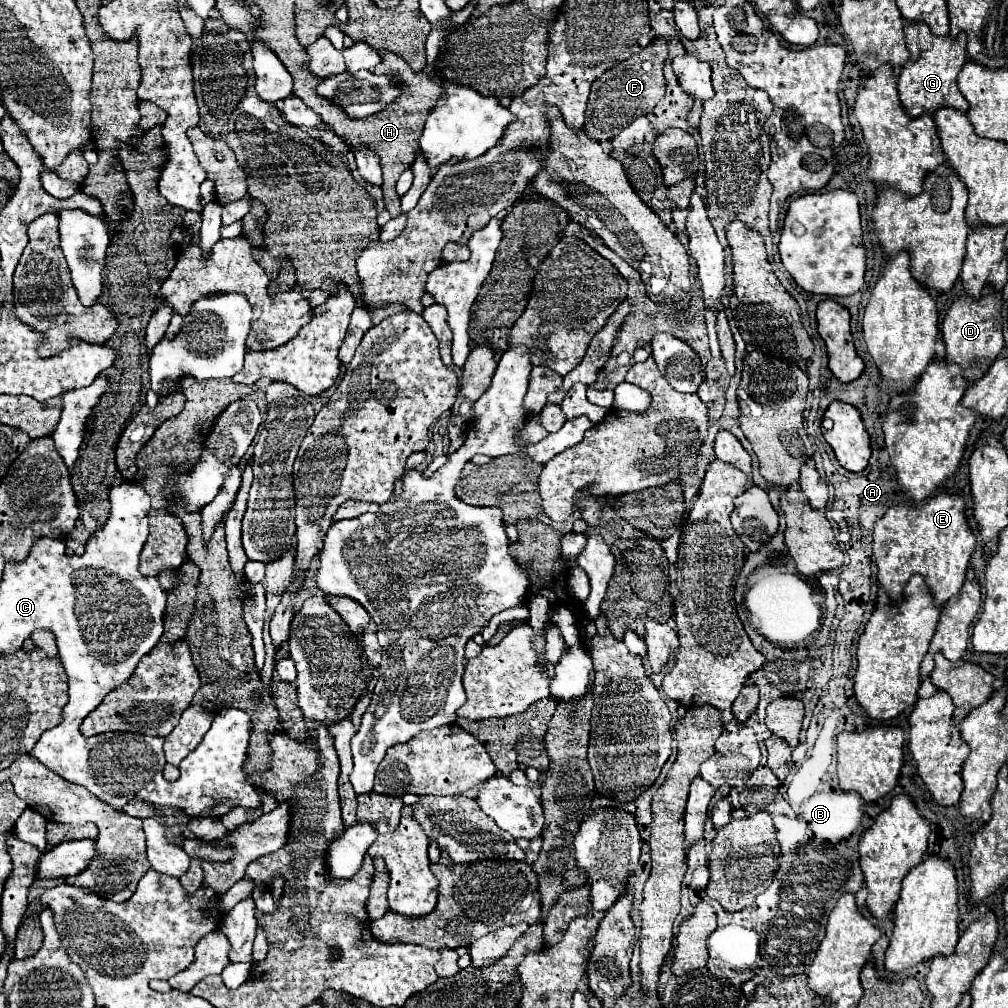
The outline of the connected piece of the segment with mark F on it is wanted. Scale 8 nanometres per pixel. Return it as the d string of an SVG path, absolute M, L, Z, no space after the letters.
M656 37L654 41L650 41L650 45L646 45L646 49L610 67L594 81L588 97L588 109L586 109L586 121L584 121L584 131L590 139L596 139L596 141L612 139L622 129L626 129L630 121L634 121L640 115L648 115L656 107L656 103L666 93L664 75L662 75L666 57L668 57L666 39Z

